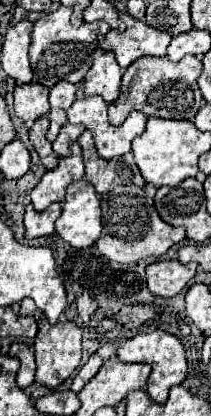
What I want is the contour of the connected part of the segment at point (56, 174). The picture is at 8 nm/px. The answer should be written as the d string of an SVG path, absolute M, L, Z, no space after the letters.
M72 143L72 155L62 157L58 167L52 171L46 171L40 183L32 189L32 205L36 211L44 211L50 203L62 201L66 195L66 187L72 181L78 181L84 177L84 163L82 163L82 151L78 143Z

